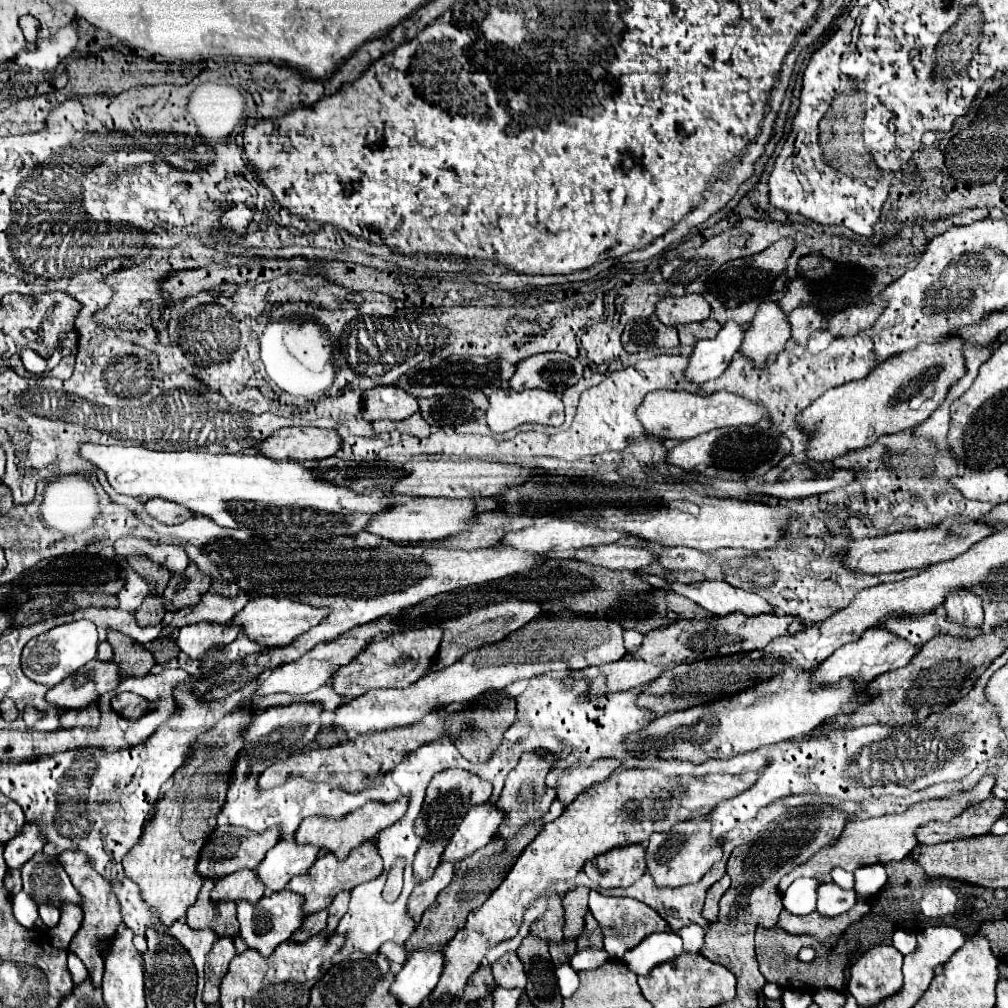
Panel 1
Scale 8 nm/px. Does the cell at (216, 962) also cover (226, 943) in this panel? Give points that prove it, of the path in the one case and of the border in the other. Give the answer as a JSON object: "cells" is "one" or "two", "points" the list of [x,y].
{"cells":"one","points":[[225,960]]}

